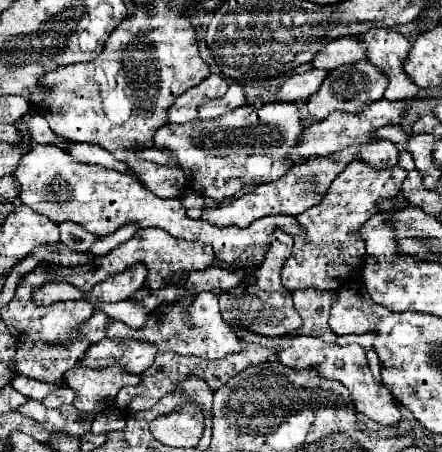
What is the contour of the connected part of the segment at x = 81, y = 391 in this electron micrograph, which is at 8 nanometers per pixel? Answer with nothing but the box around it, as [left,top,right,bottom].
[68,367,140,413]

